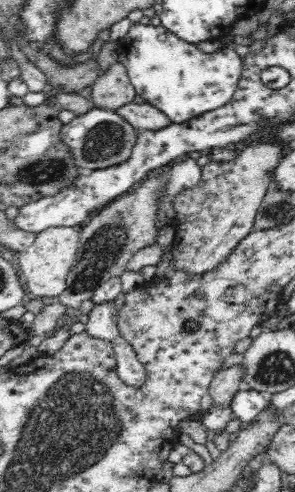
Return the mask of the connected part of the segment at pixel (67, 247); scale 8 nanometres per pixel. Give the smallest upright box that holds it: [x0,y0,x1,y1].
[17,227,79,297]

